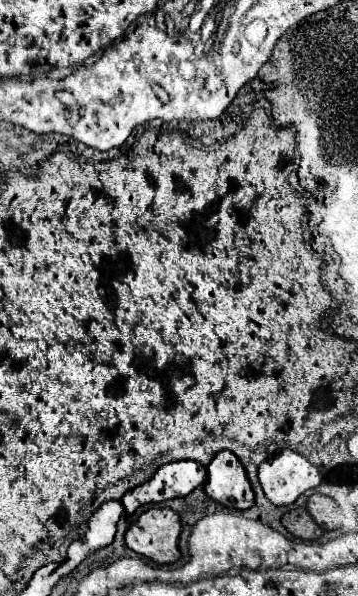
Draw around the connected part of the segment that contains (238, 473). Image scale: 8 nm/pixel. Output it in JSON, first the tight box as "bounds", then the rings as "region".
{"bounds":[204,451,254,509],"region":[[[220,451],[208,465],[208,483],[204,491],[218,503],[230,509],[250,509],[254,505],[254,493],[246,471],[232,451]]]}

